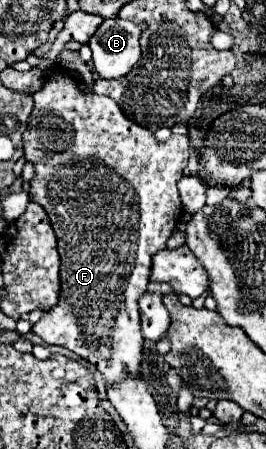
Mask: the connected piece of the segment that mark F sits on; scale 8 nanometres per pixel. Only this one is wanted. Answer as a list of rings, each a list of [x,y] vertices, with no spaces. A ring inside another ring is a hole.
[[[62,68],[32,96],[36,104],[24,132],[24,156],[36,170],[30,182],[30,200],[46,210],[58,238],[60,254],[58,304],[32,326],[32,332],[38,334],[44,344],[64,346],[92,362],[106,382],[138,376],[144,338],[140,334],[136,298],[144,294],[150,282],[152,256],[166,246],[182,214],[176,184],[182,178],[182,170],[188,166],[188,136],[172,134],[166,142],[158,142],[150,130],[130,122],[112,98],[94,92],[86,94],[82,84]]]

